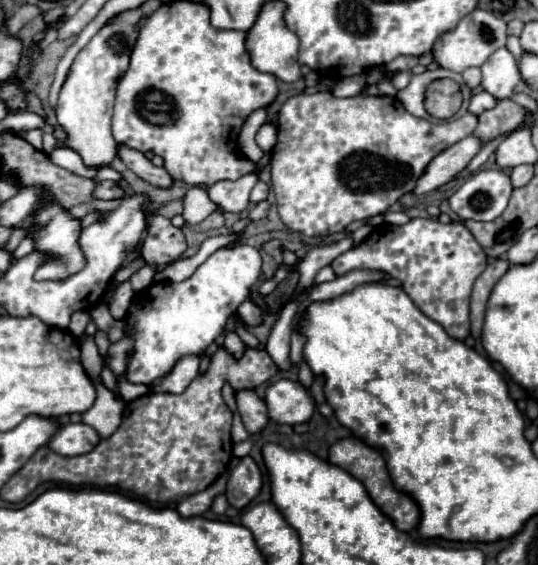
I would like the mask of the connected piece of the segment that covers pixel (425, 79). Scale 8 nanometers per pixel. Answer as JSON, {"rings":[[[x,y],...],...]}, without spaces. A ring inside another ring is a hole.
{"rings":[[[434,69],[434,71],[424,71],[420,75],[414,75],[410,85],[402,91],[398,91],[398,99],[402,101],[402,105],[406,107],[408,113],[416,115],[416,117],[422,117],[426,121],[434,121],[432,115],[426,113],[424,109],[424,91],[426,87],[434,81],[434,79],[442,79],[442,77],[450,77],[450,79],[460,79],[462,75],[460,73],[454,73],[454,71],[448,71],[448,69]]]}

